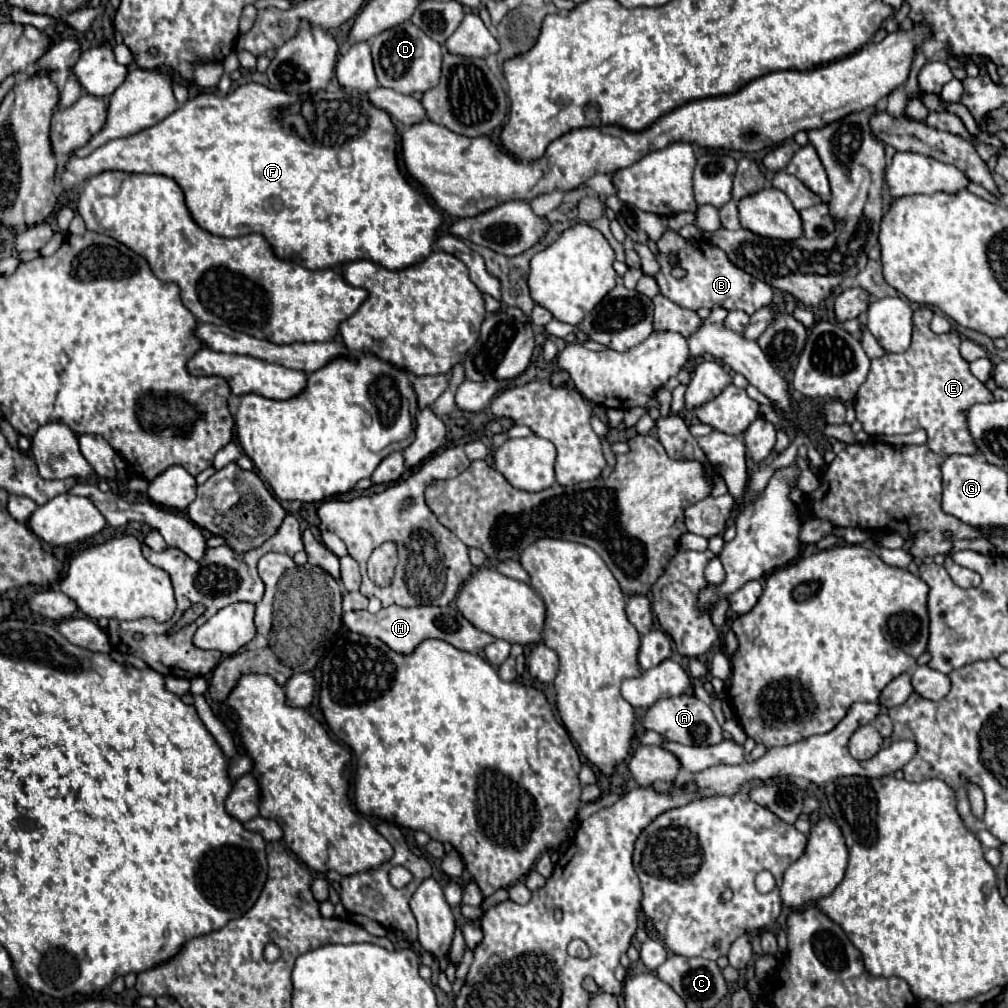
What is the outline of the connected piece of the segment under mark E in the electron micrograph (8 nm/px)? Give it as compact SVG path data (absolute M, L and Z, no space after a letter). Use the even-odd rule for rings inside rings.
M916 310L910 348L904 354L884 354L872 360L868 378L854 400L856 418L870 436L910 434L922 428L928 434L928 448L940 456L980 454L968 430L966 412L978 402L992 402L994 396L984 382L972 376L968 362L958 354L958 334L934 334L930 320L932 310Z

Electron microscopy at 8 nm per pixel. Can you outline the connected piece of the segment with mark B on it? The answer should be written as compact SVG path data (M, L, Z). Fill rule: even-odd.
M666 230L662 234L662 238L656 242L656 246L658 246L656 260L660 264L660 272L654 276L654 280L658 282L660 294L682 308L698 310L698 308L722 306L726 310L744 310L746 314L754 314L756 310L768 306L772 300L772 288L766 282L762 282L762 280L750 276L748 272L740 270L738 266L734 266L728 260L726 252L708 240L698 240L692 246L678 232ZM674 266L682 268L686 272L686 276L674 278L672 276Z

